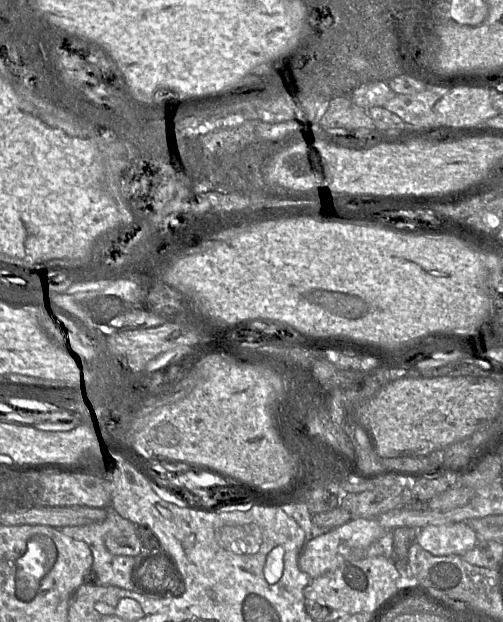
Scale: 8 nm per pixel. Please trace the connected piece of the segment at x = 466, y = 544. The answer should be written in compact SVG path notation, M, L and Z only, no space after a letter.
M457 522L420 528L417 542L435 556L462 556L477 545L477 536L467 522Z

